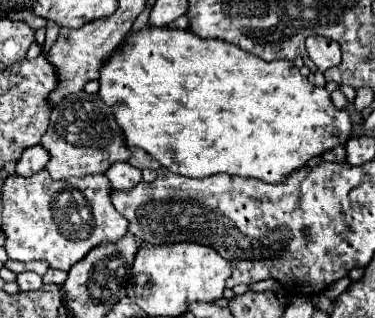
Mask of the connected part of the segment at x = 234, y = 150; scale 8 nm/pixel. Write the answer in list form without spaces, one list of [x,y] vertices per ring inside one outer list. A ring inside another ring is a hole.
[[[148,23],[140,31],[130,33],[126,37],[126,41],[116,51],[112,51],[112,55],[104,61],[104,67],[100,67],[98,83],[100,83],[98,95],[106,105],[112,107],[112,113],[116,117],[116,123],[124,131],[128,147],[140,147],[140,149],[148,151],[156,161],[160,161],[172,173],[184,175],[184,177],[194,177],[194,179],[210,177],[216,173],[228,173],[228,175],[240,175],[240,177],[252,177],[252,179],[260,179],[260,181],[280,183],[280,181],[284,181],[284,177],[288,177],[288,173],[304,167],[310,157],[322,155],[324,151],[330,151],[332,147],[336,147],[340,143],[346,143],[350,137],[350,131],[352,131],[348,111],[336,109],[330,103],[330,93],[324,87],[314,87],[306,77],[302,77],[298,67],[292,65],[292,61],[286,61],[286,59],[264,61],[244,49],[238,49],[236,45],[232,45],[228,41],[200,39],[190,29],[174,29],[168,25],[156,27],[156,25]]]

